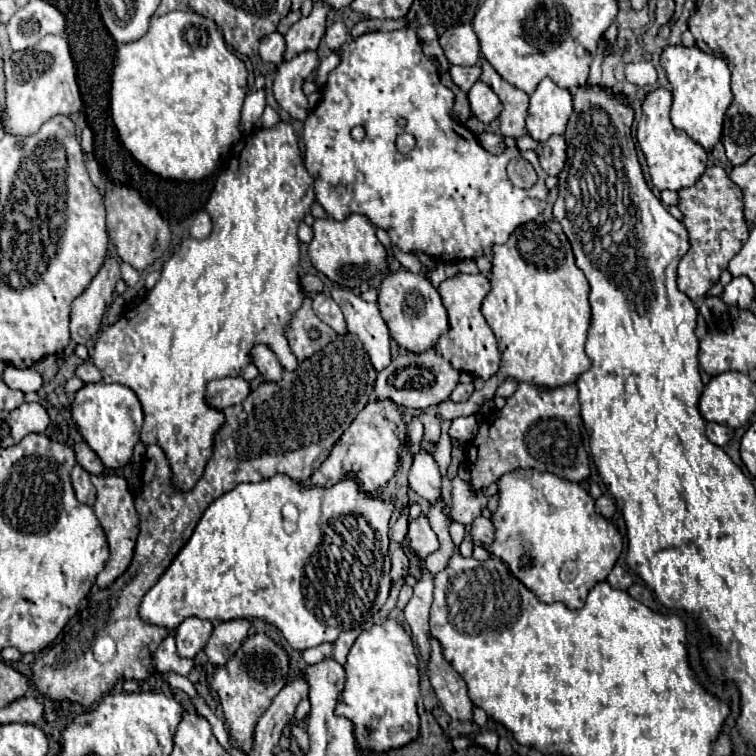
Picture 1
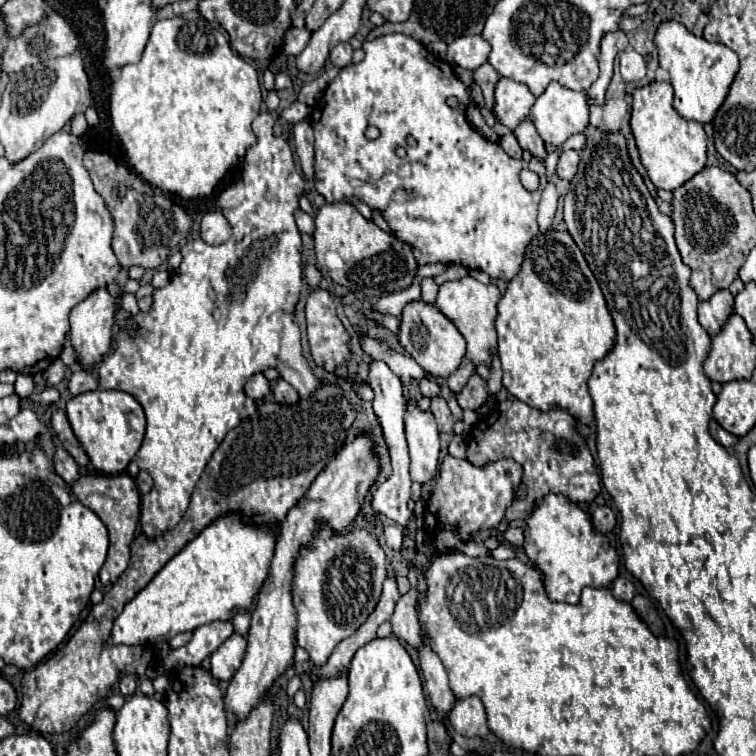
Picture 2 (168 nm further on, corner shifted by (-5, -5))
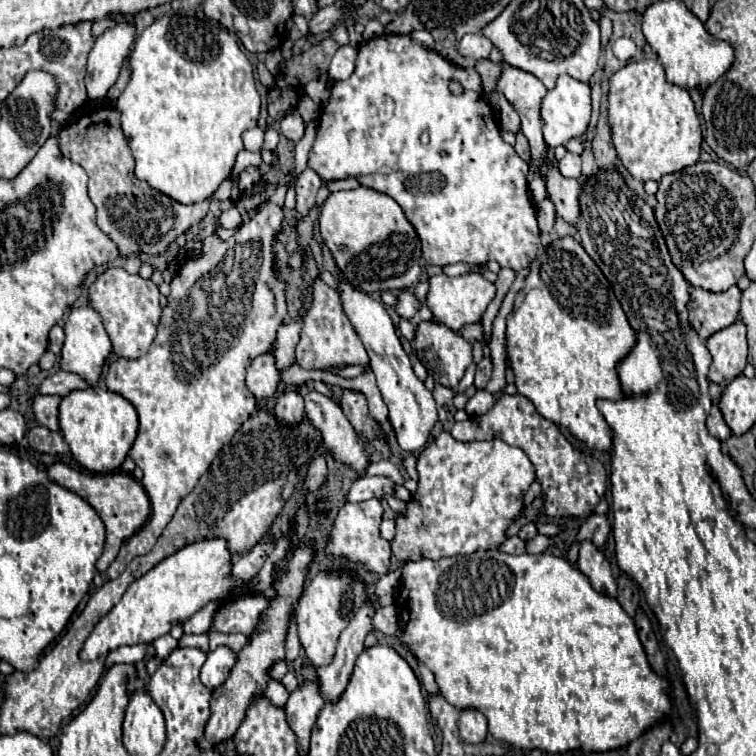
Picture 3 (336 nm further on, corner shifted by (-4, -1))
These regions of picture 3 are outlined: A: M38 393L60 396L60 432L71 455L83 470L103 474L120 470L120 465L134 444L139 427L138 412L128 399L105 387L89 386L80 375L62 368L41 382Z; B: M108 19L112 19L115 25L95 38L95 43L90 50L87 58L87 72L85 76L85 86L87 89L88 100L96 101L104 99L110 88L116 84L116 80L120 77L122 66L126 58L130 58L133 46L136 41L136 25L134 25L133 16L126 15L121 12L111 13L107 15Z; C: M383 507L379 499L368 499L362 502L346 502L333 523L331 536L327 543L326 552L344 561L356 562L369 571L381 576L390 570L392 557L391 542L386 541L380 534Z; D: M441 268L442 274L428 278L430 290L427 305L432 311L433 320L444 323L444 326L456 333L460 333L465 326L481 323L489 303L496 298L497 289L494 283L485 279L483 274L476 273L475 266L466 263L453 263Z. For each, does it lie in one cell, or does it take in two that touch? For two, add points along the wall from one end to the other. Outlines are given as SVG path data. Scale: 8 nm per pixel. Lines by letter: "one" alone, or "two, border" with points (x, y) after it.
A: two, border (88, 386), (72, 390), (61, 398)
B: one
C: one
D: two, border (473, 271), (458, 275), (448, 275), (443, 272)

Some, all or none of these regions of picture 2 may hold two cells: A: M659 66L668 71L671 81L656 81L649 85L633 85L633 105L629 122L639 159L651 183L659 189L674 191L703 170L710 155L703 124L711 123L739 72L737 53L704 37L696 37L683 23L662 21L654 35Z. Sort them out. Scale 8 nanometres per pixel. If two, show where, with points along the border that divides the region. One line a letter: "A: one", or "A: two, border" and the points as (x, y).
A: two, border (670, 82), (673, 87), (672, 106), (679, 114), (702, 124)

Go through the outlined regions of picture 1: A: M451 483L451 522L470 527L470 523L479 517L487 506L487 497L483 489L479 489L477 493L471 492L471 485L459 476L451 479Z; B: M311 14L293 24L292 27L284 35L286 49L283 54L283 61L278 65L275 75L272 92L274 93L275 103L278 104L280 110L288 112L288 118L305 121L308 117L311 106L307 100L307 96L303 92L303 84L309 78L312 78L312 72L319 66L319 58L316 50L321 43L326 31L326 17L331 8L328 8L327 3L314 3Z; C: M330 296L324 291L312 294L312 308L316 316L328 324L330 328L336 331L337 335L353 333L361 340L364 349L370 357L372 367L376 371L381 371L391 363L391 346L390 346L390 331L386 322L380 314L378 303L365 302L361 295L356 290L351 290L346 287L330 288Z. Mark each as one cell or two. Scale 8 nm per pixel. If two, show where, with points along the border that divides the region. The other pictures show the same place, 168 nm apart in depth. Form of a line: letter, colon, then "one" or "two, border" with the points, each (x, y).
A: one
B: two, border (315, 51), (305, 50), (283, 61)
C: two, border (329, 296), (343, 315), (347, 331)

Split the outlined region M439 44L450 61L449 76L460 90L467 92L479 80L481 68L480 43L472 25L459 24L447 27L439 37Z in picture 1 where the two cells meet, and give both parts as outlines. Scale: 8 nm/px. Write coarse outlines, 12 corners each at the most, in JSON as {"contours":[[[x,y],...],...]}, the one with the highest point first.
{"contours":[[[472,25],[447,27],[439,44],[450,65],[479,65]],[[451,65],[449,76],[467,92],[479,80],[481,68]]]}

